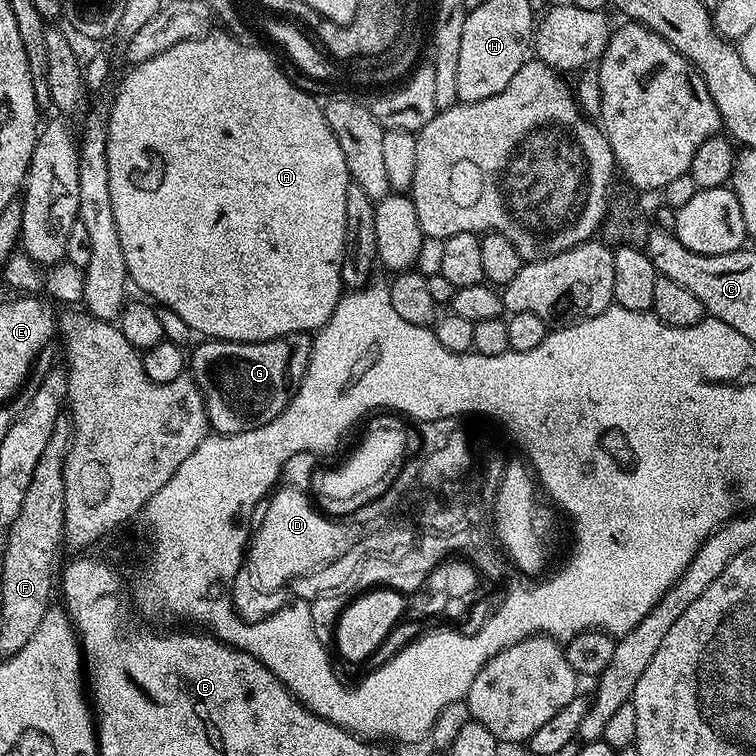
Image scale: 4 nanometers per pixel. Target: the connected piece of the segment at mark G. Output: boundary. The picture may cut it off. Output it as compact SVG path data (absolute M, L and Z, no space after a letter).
M306 332L253 344L211 338L200 343L204 344L197 343L190 352L190 375L204 396L211 431L222 436L254 430L278 418L294 398L312 353L312 336Z

